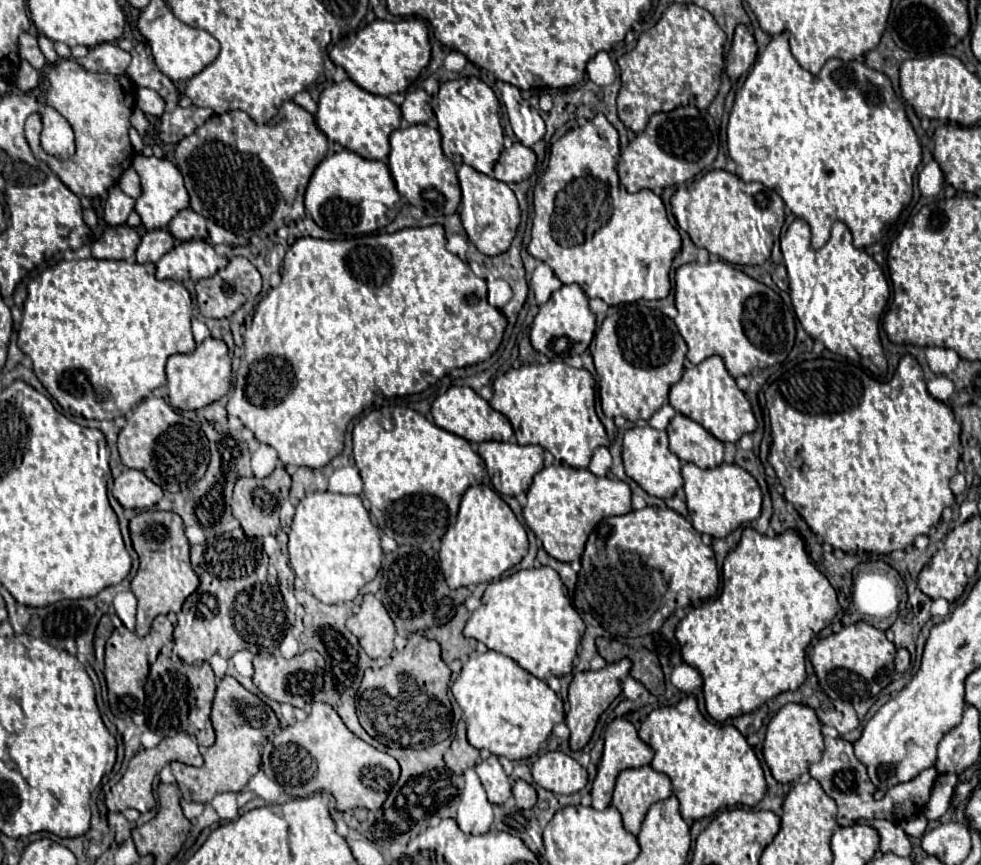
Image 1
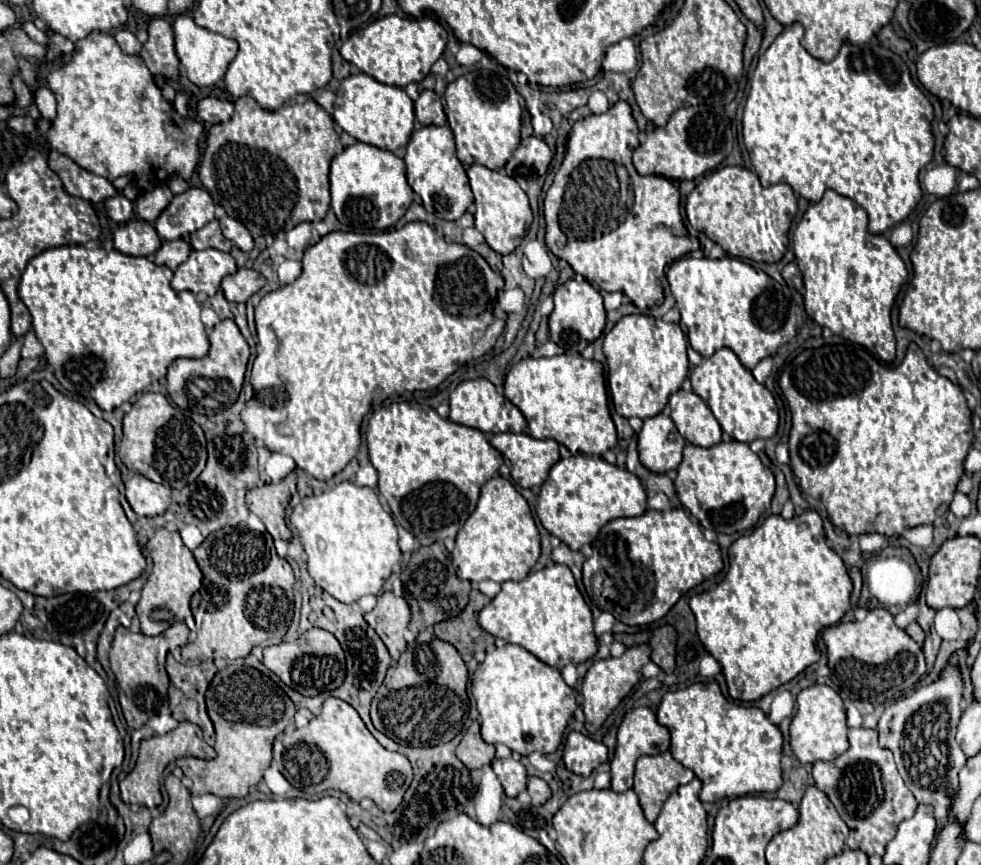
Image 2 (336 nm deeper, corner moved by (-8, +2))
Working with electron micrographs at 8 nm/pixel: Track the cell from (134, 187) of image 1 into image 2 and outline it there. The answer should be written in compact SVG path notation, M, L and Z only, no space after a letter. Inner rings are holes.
M157 187L137 199L137 215L143 221L153 223L161 215L161 211L171 203L171 199L173 193L167 187Z

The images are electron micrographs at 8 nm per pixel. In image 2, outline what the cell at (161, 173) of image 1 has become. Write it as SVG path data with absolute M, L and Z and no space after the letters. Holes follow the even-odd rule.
M191 187L185 193L173 197L171 205L155 221L155 229L161 239L183 239L185 235L191 235L193 231L213 221L213 211L215 205L211 195L203 187Z

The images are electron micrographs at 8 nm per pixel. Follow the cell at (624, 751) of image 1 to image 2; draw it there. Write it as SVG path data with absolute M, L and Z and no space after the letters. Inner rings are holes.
M637 707L629 711L623 717L623 723L617 731L617 749L615 757L611 761L611 789L613 791L627 791L633 787L633 773L635 773L635 761L641 755L659 755L667 751L671 745L669 729L657 723L657 715L649 707Z

